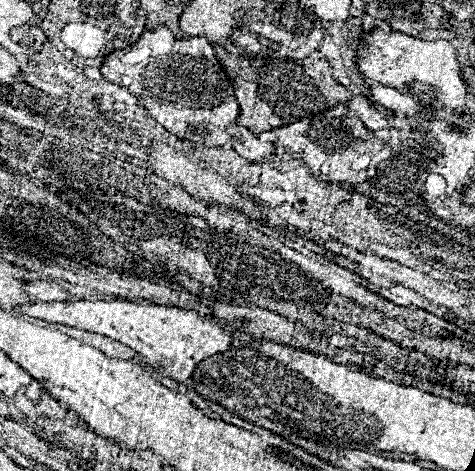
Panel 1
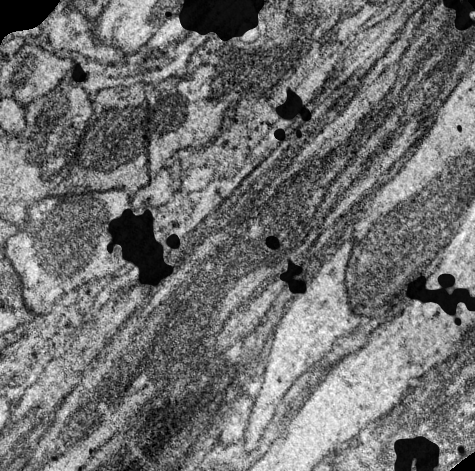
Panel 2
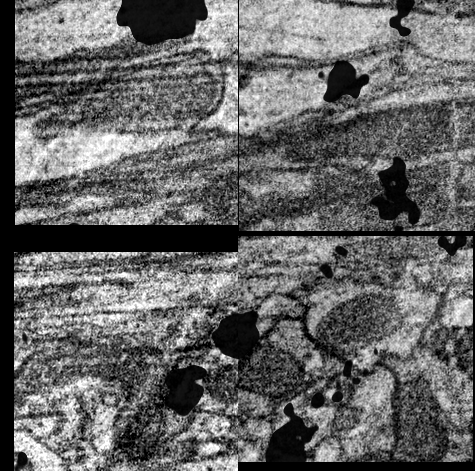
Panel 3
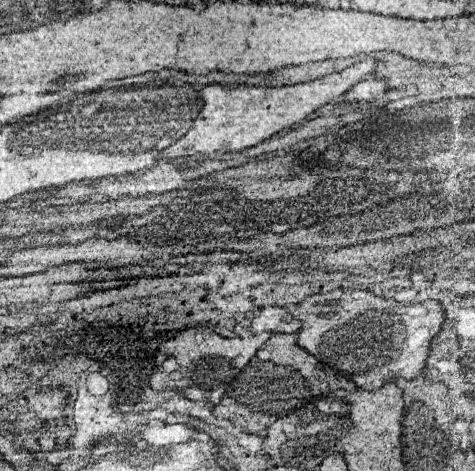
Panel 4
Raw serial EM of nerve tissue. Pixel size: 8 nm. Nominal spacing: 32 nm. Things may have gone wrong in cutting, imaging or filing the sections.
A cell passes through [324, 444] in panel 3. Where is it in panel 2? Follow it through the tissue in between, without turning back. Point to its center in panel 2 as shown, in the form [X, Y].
[9, 116]

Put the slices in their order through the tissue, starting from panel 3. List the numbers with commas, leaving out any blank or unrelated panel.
3, 1, 4, 2

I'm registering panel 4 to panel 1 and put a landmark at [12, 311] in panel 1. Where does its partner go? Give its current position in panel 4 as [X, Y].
[390, 53]

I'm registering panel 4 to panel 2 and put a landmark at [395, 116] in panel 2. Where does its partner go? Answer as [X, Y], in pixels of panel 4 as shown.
[40, 224]

